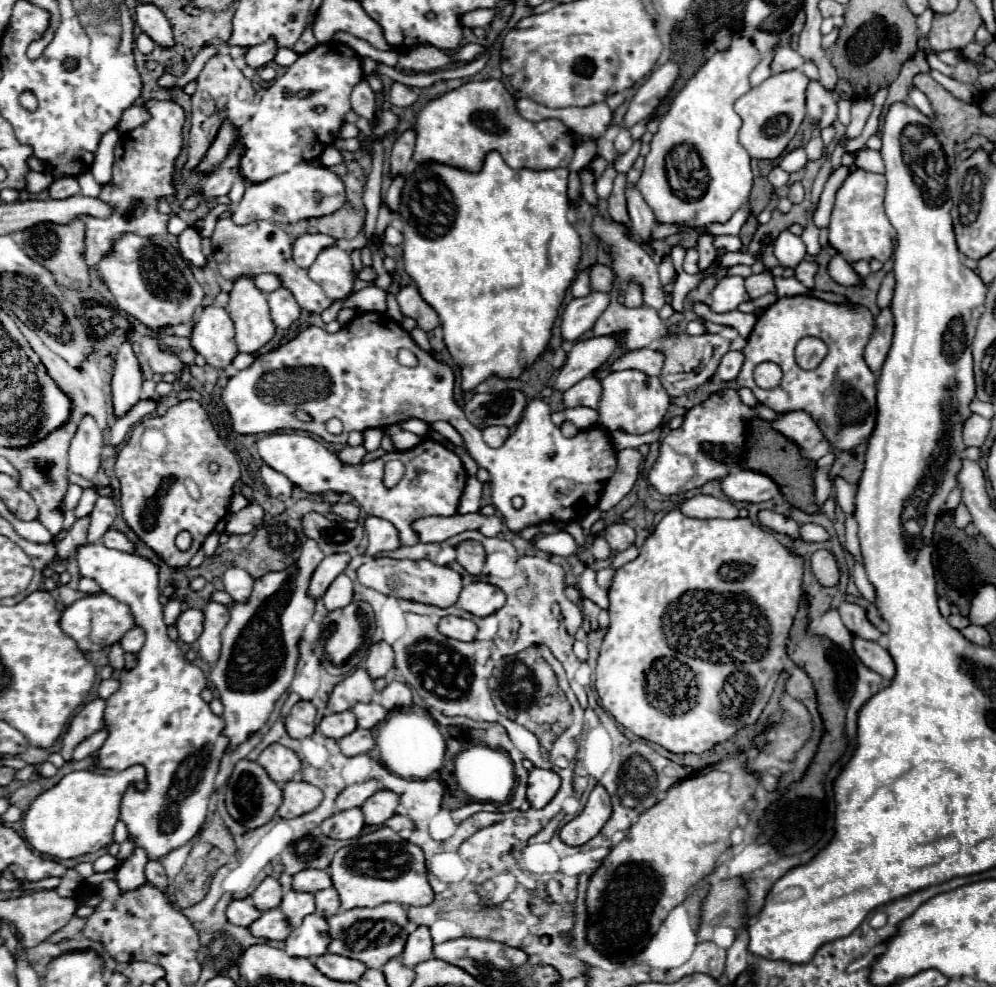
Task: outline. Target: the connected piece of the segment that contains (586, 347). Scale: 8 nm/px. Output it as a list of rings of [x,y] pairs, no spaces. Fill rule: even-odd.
[[[614,335],[574,343],[552,389],[562,391],[562,393],[568,391],[578,381],[582,381],[584,377],[588,377],[596,369],[600,369],[612,357],[616,347],[618,347],[618,337],[614,337]]]

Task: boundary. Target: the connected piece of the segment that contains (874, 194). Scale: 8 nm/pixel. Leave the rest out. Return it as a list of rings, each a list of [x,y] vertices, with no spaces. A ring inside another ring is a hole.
[[[856,169],[848,175],[844,185],[838,189],[836,203],[832,209],[832,219],[830,219],[830,245],[848,261],[858,261],[858,259],[878,259],[878,261],[888,261],[894,253],[894,227],[890,227],[890,221],[886,219],[882,201],[886,193],[886,177],[868,173],[862,169]]]

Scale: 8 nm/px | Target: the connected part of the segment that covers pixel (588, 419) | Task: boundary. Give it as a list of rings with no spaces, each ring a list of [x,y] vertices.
[[[574,407],[574,409],[560,411],[560,413],[552,413],[552,421],[554,421],[556,427],[570,421],[580,431],[588,431],[588,429],[596,427],[596,419],[598,419],[598,413],[594,409],[590,409],[590,407]]]

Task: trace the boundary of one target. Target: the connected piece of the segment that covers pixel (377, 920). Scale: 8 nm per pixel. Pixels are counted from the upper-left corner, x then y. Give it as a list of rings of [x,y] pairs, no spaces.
[[[382,903],[376,907],[340,911],[328,919],[328,925],[332,937],[328,953],[358,959],[370,969],[380,969],[390,959],[398,957],[404,951],[408,937],[408,917],[406,909],[400,903]]]

